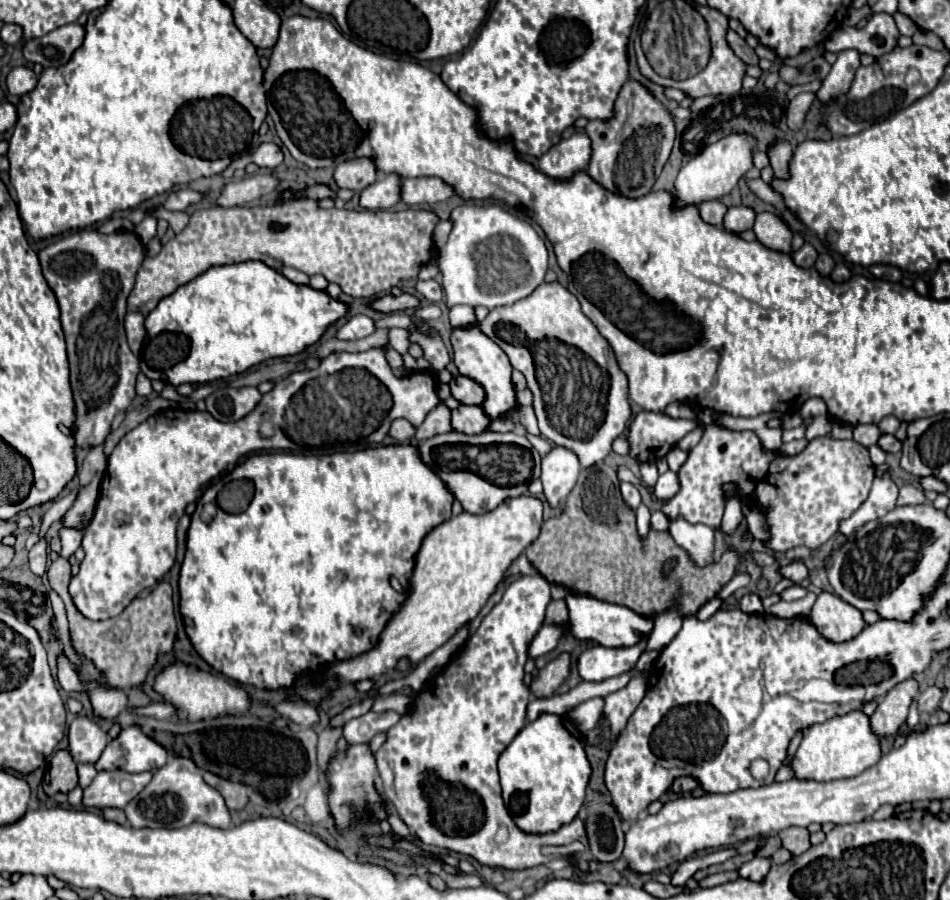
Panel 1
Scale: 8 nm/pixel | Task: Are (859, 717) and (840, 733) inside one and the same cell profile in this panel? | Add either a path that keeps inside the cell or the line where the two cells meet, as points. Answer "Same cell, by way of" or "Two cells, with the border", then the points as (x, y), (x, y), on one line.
Same cell, by way of (847, 722)

